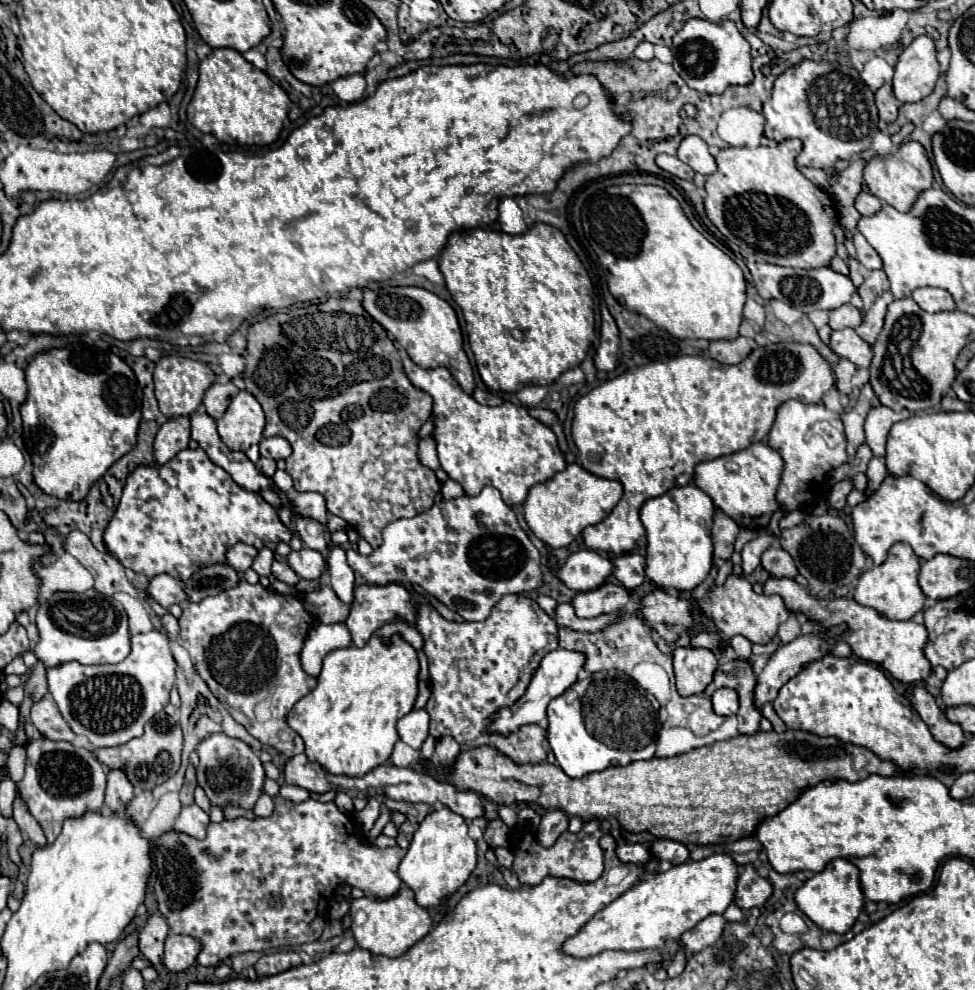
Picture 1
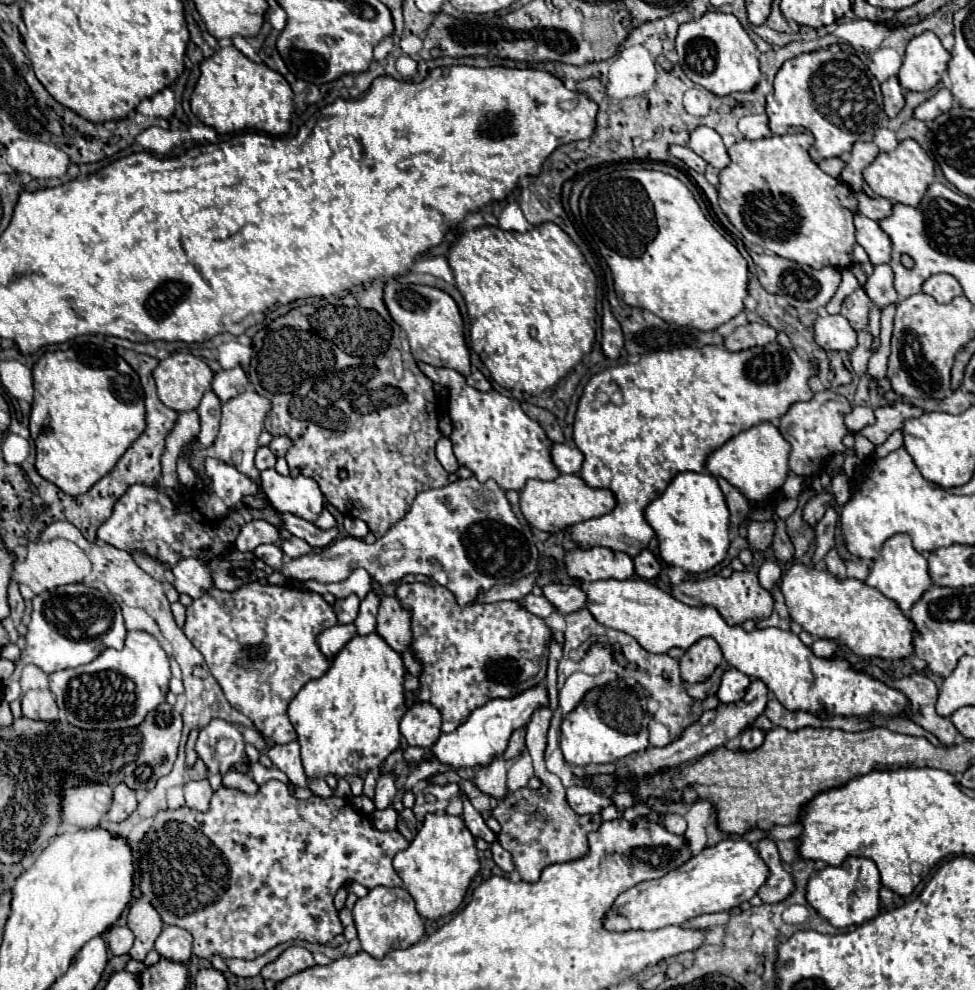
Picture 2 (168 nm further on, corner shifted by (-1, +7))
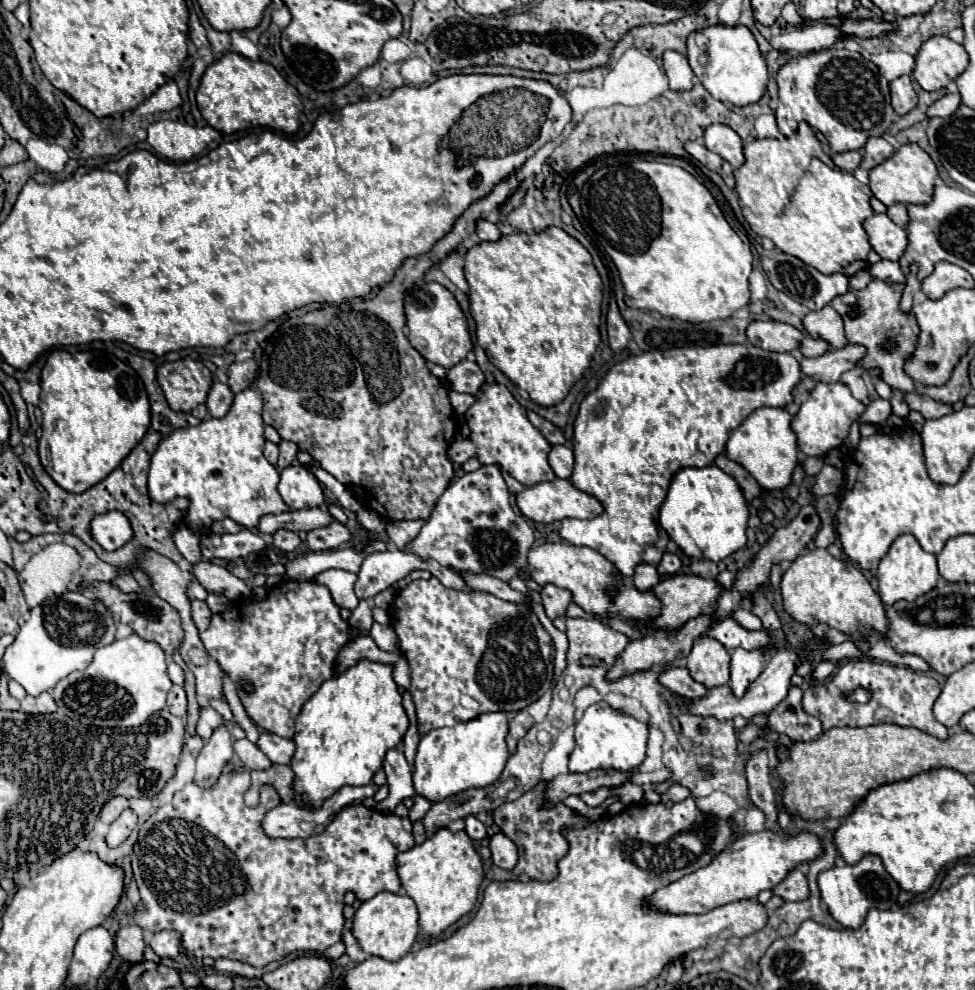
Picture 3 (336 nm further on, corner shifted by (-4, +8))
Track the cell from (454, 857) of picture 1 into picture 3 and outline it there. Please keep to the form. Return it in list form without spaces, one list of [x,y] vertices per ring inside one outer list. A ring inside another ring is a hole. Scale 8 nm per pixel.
[[[438,828],[430,838],[426,838],[424,844],[400,852],[396,856],[396,864],[406,894],[418,906],[418,922],[424,934],[442,934],[450,924],[454,924],[474,908],[484,872],[482,858],[474,848],[472,838],[468,838],[464,830],[452,832],[448,828]]]

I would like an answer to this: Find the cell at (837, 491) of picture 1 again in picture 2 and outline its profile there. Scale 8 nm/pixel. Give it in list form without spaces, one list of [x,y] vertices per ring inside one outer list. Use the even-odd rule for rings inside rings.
[[[819,493],[819,495],[815,495],[813,499],[809,499],[807,505],[803,507],[803,519],[805,519],[811,527],[815,527],[817,521],[825,515],[827,507],[833,507],[833,505],[835,505],[835,499],[833,499],[831,493]]]

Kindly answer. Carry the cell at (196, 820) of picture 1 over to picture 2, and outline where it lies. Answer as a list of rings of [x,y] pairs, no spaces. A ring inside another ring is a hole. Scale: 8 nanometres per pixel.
[[[201,779],[201,781],[187,781],[183,785],[183,791],[185,791],[185,805],[193,807],[193,809],[199,809],[199,811],[207,811],[209,807],[209,799],[213,795],[211,791],[211,785],[207,779]]]

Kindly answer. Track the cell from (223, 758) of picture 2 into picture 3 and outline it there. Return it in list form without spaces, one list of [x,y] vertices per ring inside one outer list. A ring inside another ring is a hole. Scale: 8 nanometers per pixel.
[[[206,706],[206,708],[202,708],[202,712],[200,712],[200,720],[198,720],[198,726],[196,726],[196,734],[198,734],[204,742],[208,742],[210,736],[212,736],[212,732],[218,730],[220,726],[224,726],[224,724],[226,724],[224,718],[222,718],[214,708]]]

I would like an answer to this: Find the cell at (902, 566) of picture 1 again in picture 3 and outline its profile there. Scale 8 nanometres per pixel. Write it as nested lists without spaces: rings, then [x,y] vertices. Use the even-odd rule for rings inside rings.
[[[902,534],[892,542],[890,550],[880,560],[876,578],[878,578],[878,594],[880,594],[882,602],[886,606],[892,606],[898,600],[914,602],[918,596],[926,594],[928,590],[932,590],[932,586],[936,586],[940,574],[938,574],[938,566],[936,566],[936,556],[924,552],[912,534]]]

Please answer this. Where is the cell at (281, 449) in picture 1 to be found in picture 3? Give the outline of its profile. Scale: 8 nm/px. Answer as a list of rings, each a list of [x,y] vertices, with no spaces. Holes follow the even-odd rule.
[[[282,440],[280,444],[280,458],[278,458],[278,468],[286,468],[290,466],[290,462],[296,458],[296,452],[298,452],[298,446],[294,442],[286,442]]]

